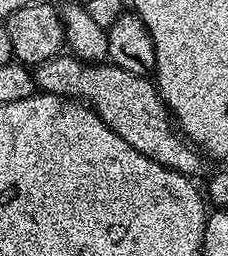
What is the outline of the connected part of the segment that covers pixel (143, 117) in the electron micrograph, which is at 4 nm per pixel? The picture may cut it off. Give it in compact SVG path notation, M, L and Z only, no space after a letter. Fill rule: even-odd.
M61 52L56 57L38 64L34 68L34 77L37 87L43 93L58 94L63 98L71 98L74 102L82 102L89 106L103 120L106 128L118 132L118 136L122 136L122 140L126 140L126 144L130 144L134 152L142 152L142 156L179 174L197 176L196 174L203 172L204 162L206 163L205 155L180 133L168 105L165 104L163 96L157 90L156 83L151 77L134 76L134 72L126 72L126 68L118 68L107 61L85 60L68 52Z

